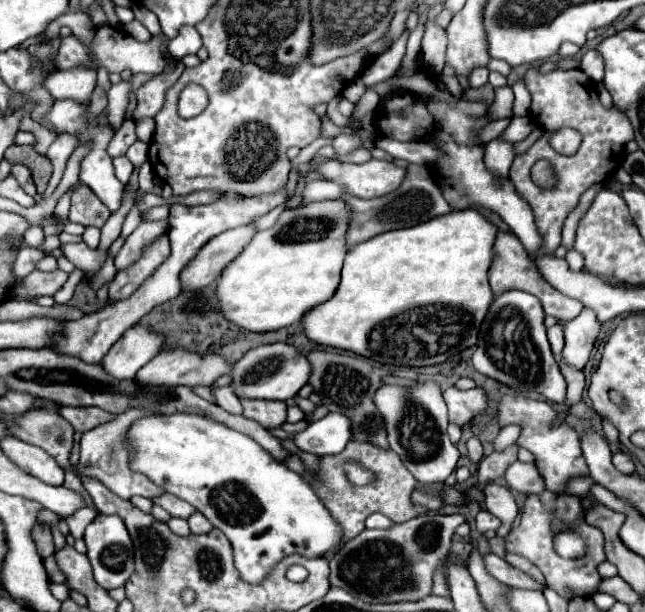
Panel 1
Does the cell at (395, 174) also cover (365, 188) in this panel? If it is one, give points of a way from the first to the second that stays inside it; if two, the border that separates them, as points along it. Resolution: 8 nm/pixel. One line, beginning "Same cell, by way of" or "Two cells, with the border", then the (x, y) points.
Same cell, by way of (379, 182)

